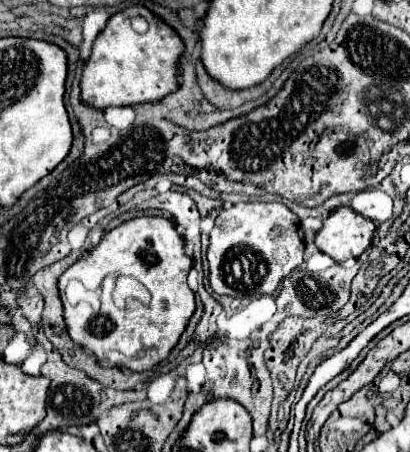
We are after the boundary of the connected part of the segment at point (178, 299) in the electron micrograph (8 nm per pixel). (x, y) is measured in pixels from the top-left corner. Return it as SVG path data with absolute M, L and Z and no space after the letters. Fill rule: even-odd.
M135 217L115 227L101 239L101 243L95 249L89 251L87 259L83 255L59 277L61 301L65 307L65 323L71 339L81 347L91 349L103 365L109 365L109 359L105 355L119 351L125 355L125 367L129 367L131 371L143 373L153 369L169 357L195 311L195 295L187 287L187 273L191 271L191 267L193 261L185 253L185 245L169 219ZM138 279L145 283L149 292L138 290Z

